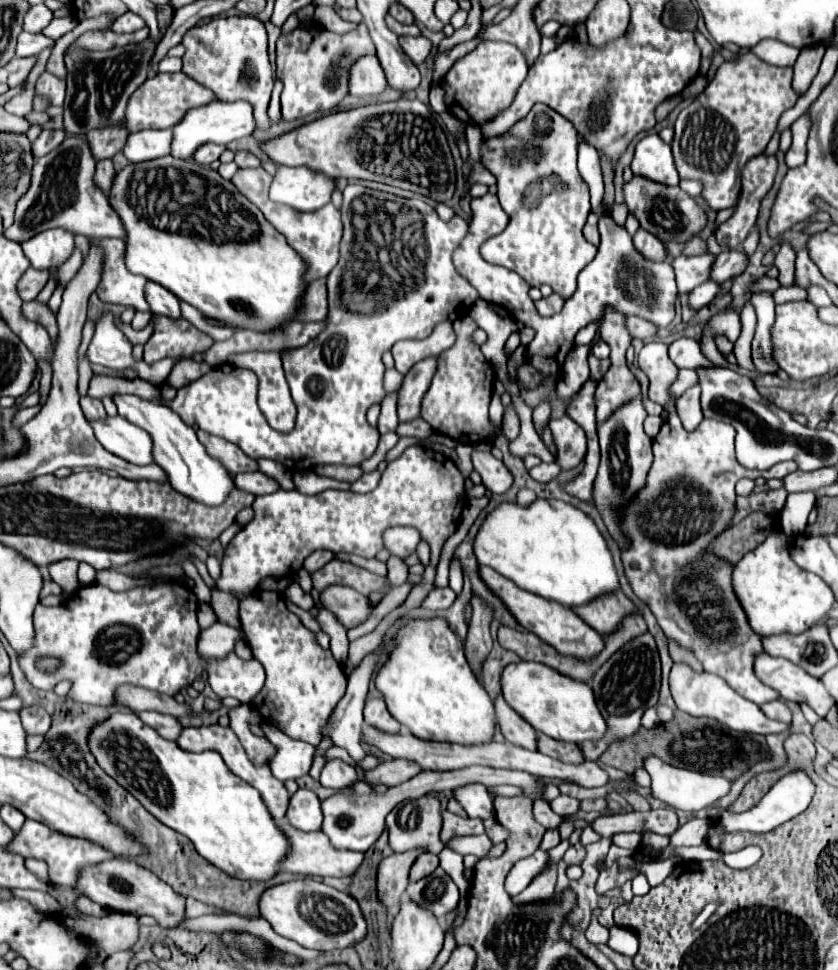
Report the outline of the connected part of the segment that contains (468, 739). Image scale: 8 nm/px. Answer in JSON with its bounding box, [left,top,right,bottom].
[375,620,497,744]

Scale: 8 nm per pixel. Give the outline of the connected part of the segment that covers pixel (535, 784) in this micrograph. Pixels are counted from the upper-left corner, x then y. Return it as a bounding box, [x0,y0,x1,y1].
[321,766,547,852]

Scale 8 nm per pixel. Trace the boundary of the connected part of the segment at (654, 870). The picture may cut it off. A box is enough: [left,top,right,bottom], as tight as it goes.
[633,856,681,886]

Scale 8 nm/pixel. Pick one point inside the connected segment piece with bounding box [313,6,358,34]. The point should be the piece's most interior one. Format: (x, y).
(327, 17)

